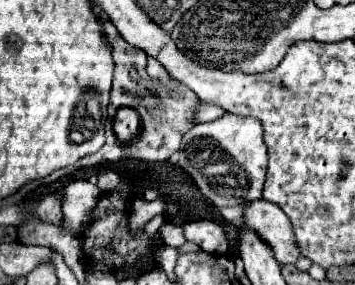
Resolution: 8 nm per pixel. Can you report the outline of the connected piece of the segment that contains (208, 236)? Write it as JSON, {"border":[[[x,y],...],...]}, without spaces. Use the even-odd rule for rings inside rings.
{"border":[[[200,219],[200,221],[190,221],[184,225],[184,235],[188,241],[200,245],[208,253],[224,255],[228,251],[228,241],[222,231],[222,227],[214,221]]]}

